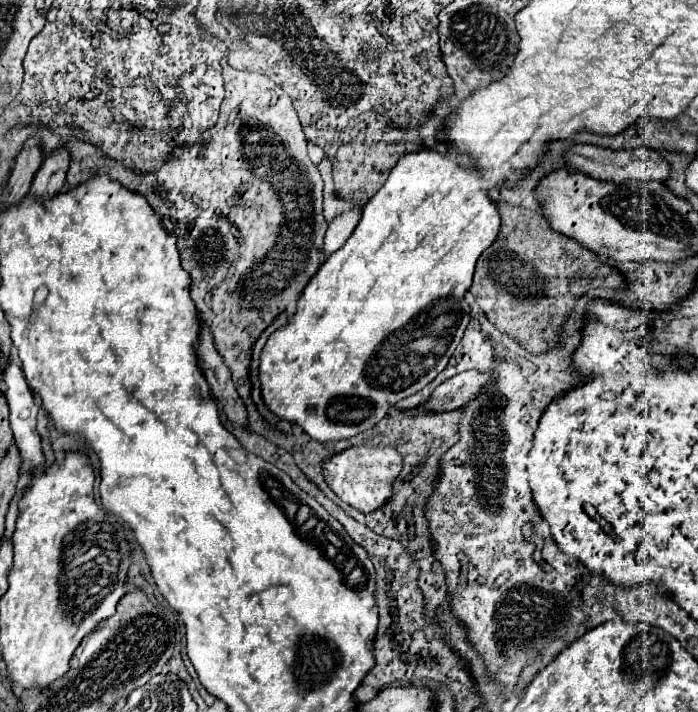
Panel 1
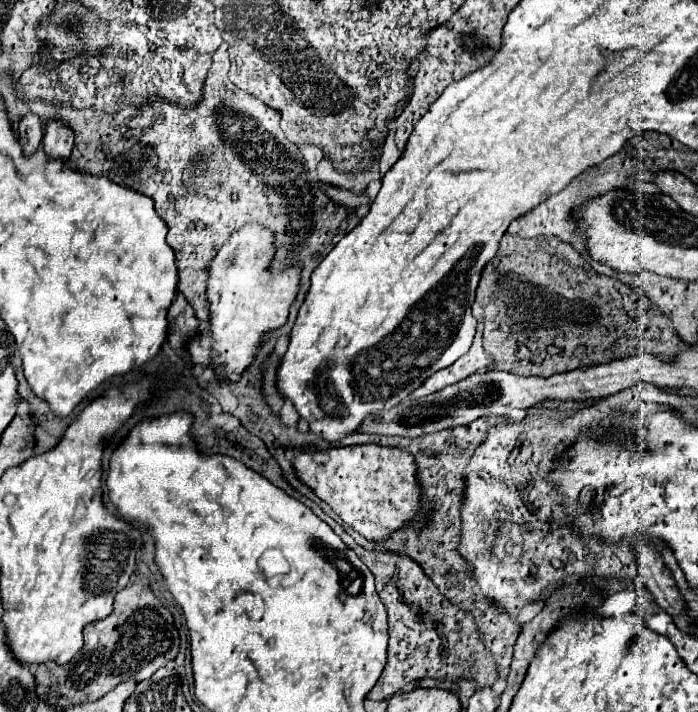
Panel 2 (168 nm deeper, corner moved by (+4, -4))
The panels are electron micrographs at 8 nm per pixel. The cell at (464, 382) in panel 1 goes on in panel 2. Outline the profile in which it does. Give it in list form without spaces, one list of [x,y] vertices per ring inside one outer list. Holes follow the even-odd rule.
[[[644,354],[634,358],[616,360],[610,364],[600,364],[592,368],[578,368],[572,372],[556,374],[550,378],[536,378],[536,376],[516,376],[498,370],[486,370],[482,374],[472,374],[466,380],[460,380],[452,386],[446,386],[430,396],[420,400],[402,400],[398,406],[390,408],[388,412],[378,412],[368,416],[364,424],[356,432],[362,434],[386,434],[386,436],[406,436],[416,438],[422,434],[438,432],[444,428],[470,424],[476,418],[482,418],[490,412],[508,414],[516,408],[528,410],[540,400],[588,400],[588,398],[604,398],[626,388],[634,388],[638,384],[654,384],[654,386],[676,386],[680,380],[680,368],[672,368],[672,364],[662,364],[656,356]]]

